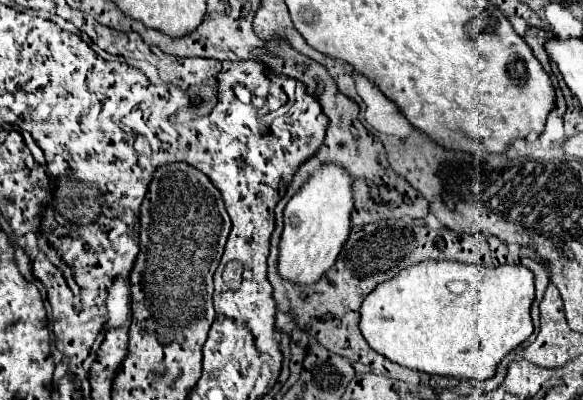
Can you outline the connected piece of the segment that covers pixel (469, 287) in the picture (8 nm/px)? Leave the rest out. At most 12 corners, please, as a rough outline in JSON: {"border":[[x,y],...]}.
{"border":[[423,261],[361,305],[371,349],[487,381],[531,333],[533,271]]}

